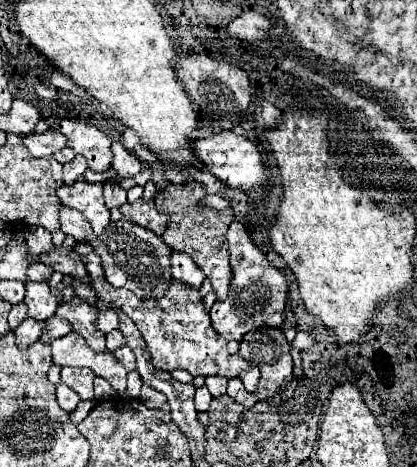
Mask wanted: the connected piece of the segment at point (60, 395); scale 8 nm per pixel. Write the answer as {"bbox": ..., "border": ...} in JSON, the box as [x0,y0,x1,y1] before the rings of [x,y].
{"bbox":[56,383,80,413],"border":[[[58,383],[56,385],[56,401],[58,405],[66,411],[66,413],[72,413],[76,409],[76,405],[80,403],[80,397],[74,393],[74,389],[70,389],[68,385],[62,385]]]}

